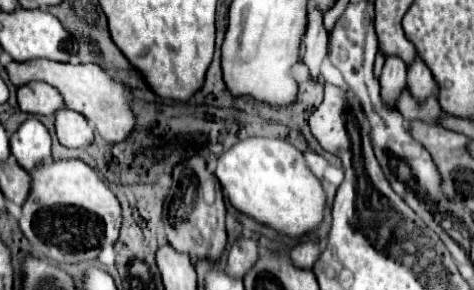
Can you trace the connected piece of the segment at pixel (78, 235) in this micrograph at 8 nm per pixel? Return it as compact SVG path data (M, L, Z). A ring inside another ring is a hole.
M44 160L30 170L30 194L18 220L22 234L54 262L94 260L102 242L114 244L122 222L120 204L100 174L82 160Z

